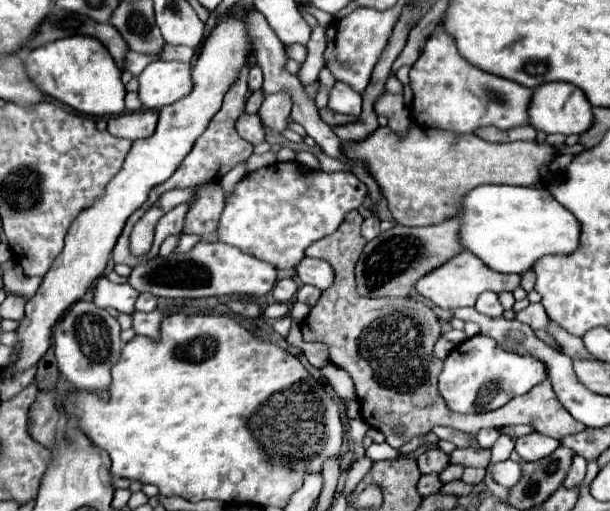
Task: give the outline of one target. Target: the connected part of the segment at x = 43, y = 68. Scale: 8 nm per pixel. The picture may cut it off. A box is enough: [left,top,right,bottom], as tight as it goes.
[24,35,126,117]

